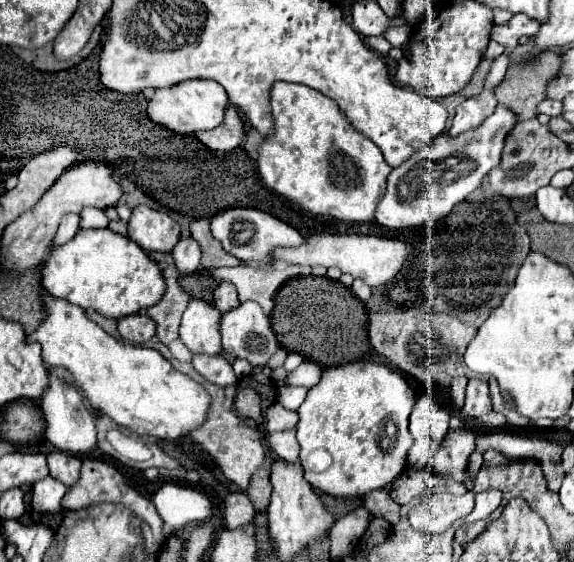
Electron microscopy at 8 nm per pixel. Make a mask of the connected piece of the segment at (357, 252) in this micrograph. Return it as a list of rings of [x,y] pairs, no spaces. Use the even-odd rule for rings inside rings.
[[[310,235],[300,247],[276,249],[276,259],[296,265],[322,265],[338,267],[342,273],[350,273],[356,279],[362,279],[370,287],[380,287],[392,281],[406,259],[412,255],[412,245],[398,239],[378,235]]]

